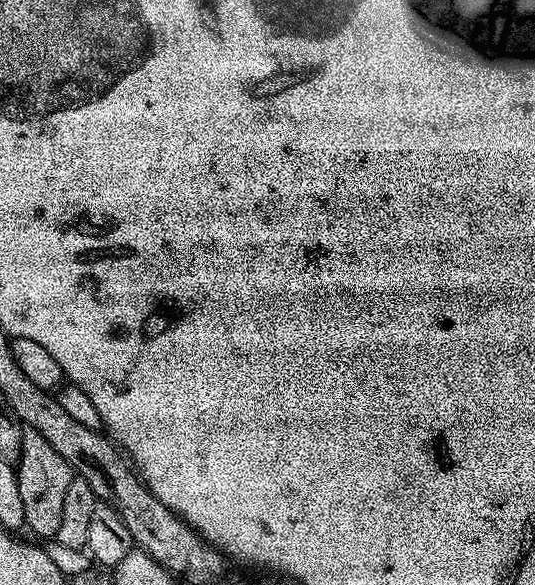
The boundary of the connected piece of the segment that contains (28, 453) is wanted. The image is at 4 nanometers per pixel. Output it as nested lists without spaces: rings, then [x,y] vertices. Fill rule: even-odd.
[[[26,428],[22,431],[22,457],[16,464],[20,501],[24,504],[25,529],[31,530],[38,538],[57,539],[60,532],[60,519],[64,509],[64,495],[68,492],[68,484],[76,477],[68,460],[40,436],[40,432]]]

